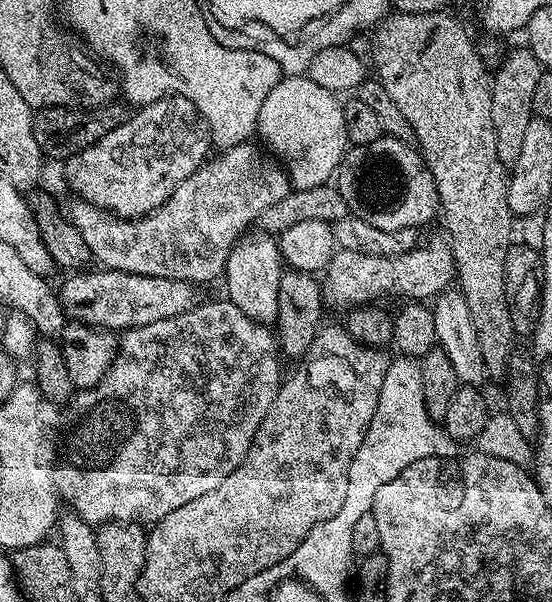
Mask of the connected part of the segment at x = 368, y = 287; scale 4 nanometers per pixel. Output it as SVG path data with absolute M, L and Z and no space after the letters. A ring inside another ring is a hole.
M443 234L436 235L433 239L428 239L417 245L412 251L407 251L401 255L371 255L370 253L358 253L357 251L345 251L343 249L337 250L336 254L332 256L330 262L328 262L326 268L326 274L322 279L322 298L329 308L332 307L344 307L343 309L351 309L357 305L368 305L373 301L380 301L383 295L408 295L404 297L411 297L416 301L432 301L435 300L436 296L441 295L442 292L449 290L453 286L456 278L456 262L452 256L452 245L451 242Z

